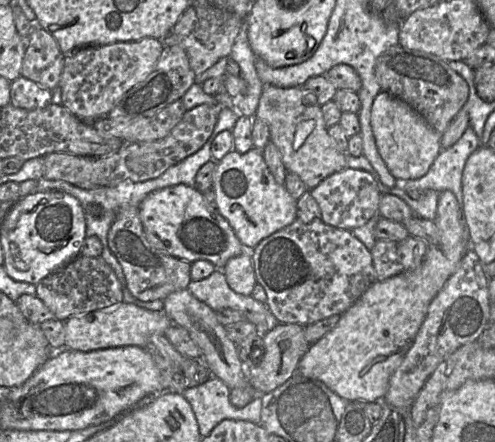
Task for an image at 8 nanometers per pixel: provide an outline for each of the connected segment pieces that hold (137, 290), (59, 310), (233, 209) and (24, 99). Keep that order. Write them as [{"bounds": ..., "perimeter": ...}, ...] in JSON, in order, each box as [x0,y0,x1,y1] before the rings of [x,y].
[{"bounds":[108,206,192,302],"perimeter":[[[122,206],[112,223],[108,247],[122,267],[126,287],[133,297],[148,302],[164,300],[169,294],[184,290],[192,281],[191,264],[158,250],[150,244],[140,219],[139,207]]]},{"bounds":[36,255,123,320],"perimeter":[[[79,255],[36,284],[36,296],[54,314],[55,320],[117,305],[123,300],[122,285],[112,268],[101,257]]]},{"bounds":[212,147,297,251],"perimeter":[[[255,147],[244,154],[232,149],[218,161],[212,189],[216,195],[217,211],[228,221],[246,251],[251,251],[263,239],[287,227],[297,218],[297,200],[284,185],[275,181],[265,163],[263,152]]]},{"bounds":[10,75,52,110],"perimeter":[[[20,75],[11,82],[10,104],[26,110],[40,109],[52,103],[52,91]]]}]

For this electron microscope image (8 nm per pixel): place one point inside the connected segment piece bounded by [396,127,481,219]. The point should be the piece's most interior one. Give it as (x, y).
(445, 173)

